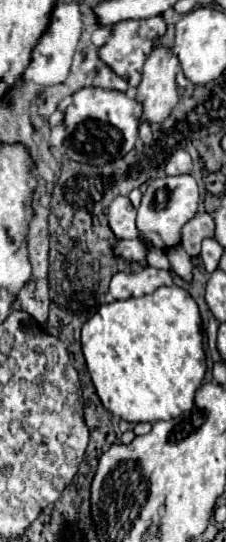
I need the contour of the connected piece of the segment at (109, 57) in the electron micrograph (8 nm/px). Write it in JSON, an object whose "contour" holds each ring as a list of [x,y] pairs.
{"contour":[[[161,16],[157,18],[149,18],[149,20],[125,20],[119,22],[113,32],[111,32],[111,40],[101,46],[99,56],[101,60],[105,60],[107,66],[111,66],[121,78],[125,78],[129,82],[131,88],[137,88],[141,82],[141,70],[143,70],[143,62],[147,58],[147,54],[153,50],[155,46],[155,38],[165,34],[165,22]]]}

